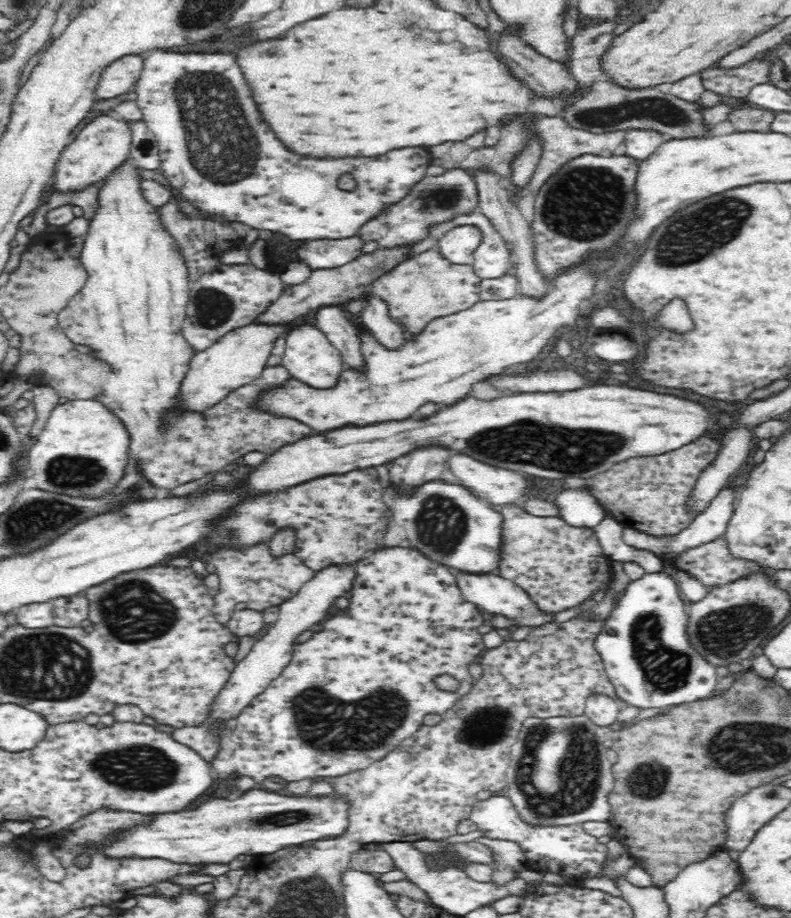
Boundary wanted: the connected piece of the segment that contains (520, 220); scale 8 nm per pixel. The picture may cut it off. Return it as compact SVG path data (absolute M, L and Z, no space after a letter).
M471 173L470 175L477 186L476 211L484 214L490 220L495 230L511 248L511 254L513 255L512 271L517 284L520 284L520 294L534 295L534 297L543 295L547 287L544 275L538 269L536 259L534 258L535 242L533 241L533 228L526 222L516 203L504 190L505 182L500 180L499 176L490 173Z

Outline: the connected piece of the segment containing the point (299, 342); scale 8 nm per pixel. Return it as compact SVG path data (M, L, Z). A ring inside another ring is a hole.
M313 321L293 327L285 339L285 351L281 365L287 369L292 379L316 390L330 390L338 384L342 370L344 370L340 351L330 344L327 336Z

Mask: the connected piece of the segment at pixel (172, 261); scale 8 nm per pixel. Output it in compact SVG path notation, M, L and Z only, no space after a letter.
M124 162L116 171L112 172L106 179L105 183L101 186L100 194L98 194L98 208L93 217L90 218L89 230L86 236L84 236L84 244L79 254L79 259L82 261L84 268L87 272L87 279L82 290L72 297L68 304L60 310L56 315L57 325L65 332L65 335L76 344L90 344L92 346L92 355L106 360L110 366L112 366L112 374L116 376L110 376L109 380L104 386L104 390L98 401L103 402L128 428L130 436L130 448L129 448L129 462L132 462L139 470L139 476L142 476L153 486L153 488L164 488L164 490L172 490L180 484L186 484L186 482L192 482L198 480L206 474L214 474L218 471L222 471L228 464L232 464L234 460L244 456L248 452L264 452L264 454L270 454L273 450L276 450L280 445L284 443L294 442L296 439L302 438L304 434L312 434L312 428L300 421L300 419L286 417L286 415L278 415L278 413L272 413L268 409L260 409L258 402L262 400L264 394L266 394L266 388L258 386L258 384L246 384L236 387L231 390L224 398L221 398L218 402L215 402L211 407L206 407L201 411L196 409L188 409L188 407L182 407L180 403L180 388L182 382L187 376L189 371L192 357L196 351L188 346L188 342L182 338L182 322L184 322L184 306L188 302L188 286L190 284L187 279L187 272L185 272L185 266L179 252L175 252L175 244L172 241L172 237L168 236L168 233L159 226L157 222L157 214L155 214L156 206L150 204L144 197L142 190L140 189L140 178L138 168L132 166L131 162Z

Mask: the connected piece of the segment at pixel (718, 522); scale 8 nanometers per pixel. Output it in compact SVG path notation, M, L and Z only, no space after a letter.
M726 484L708 501L708 504L694 517L694 520L676 536L655 538L644 534L642 531L637 531L628 527L622 529L622 540L633 547L640 549L648 549L655 556L659 557L660 551L664 551L664 555L671 555L685 551L688 547L698 546L700 543L705 543L715 539L718 535L724 535L727 522L732 516L734 504L734 488L732 484Z

